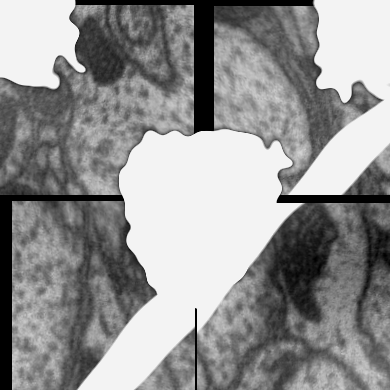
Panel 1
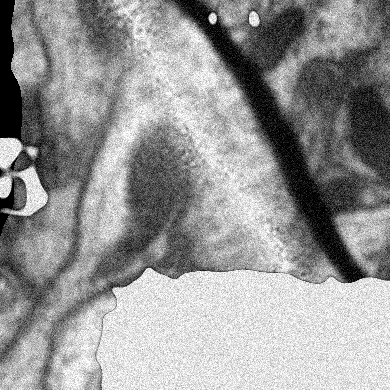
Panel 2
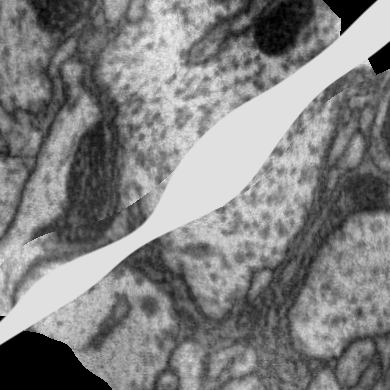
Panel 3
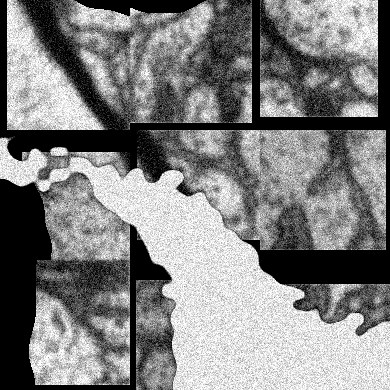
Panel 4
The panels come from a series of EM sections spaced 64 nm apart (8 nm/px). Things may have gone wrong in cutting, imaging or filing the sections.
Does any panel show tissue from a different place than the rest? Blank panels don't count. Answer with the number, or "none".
4

